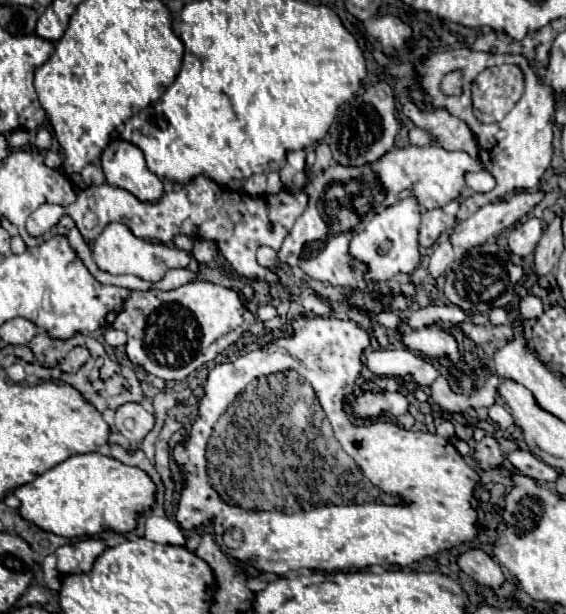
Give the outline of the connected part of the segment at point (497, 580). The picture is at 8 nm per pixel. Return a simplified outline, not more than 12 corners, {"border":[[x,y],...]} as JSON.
{"border":[[480,548],[460,556],[458,566],[480,586],[504,584],[502,568]]}

